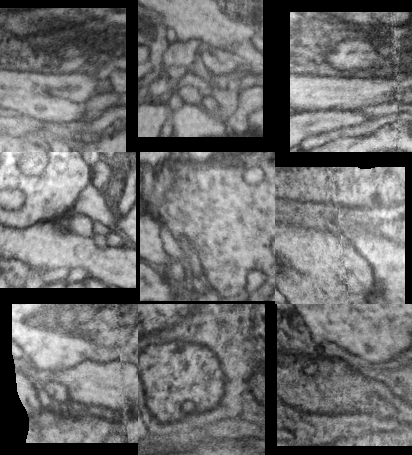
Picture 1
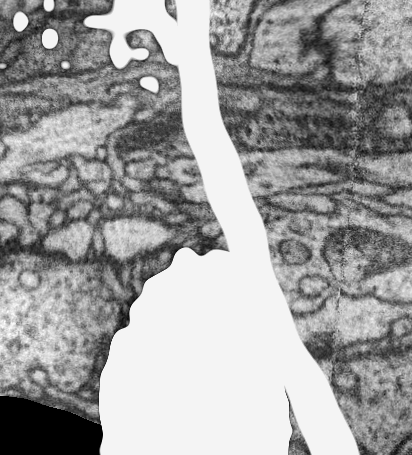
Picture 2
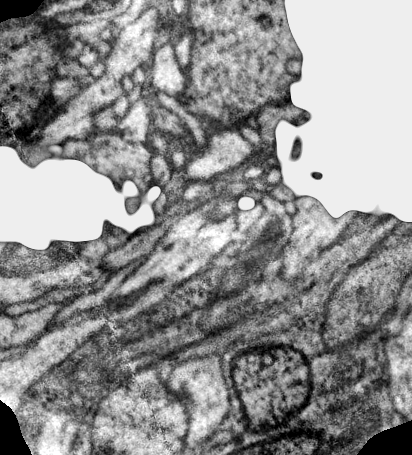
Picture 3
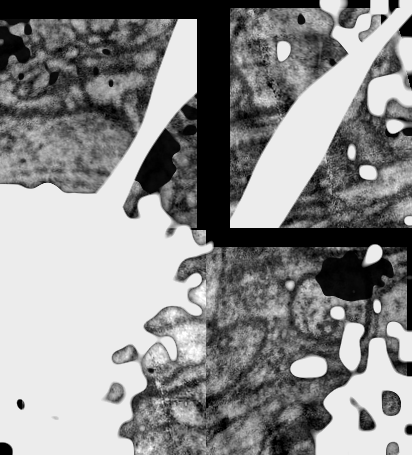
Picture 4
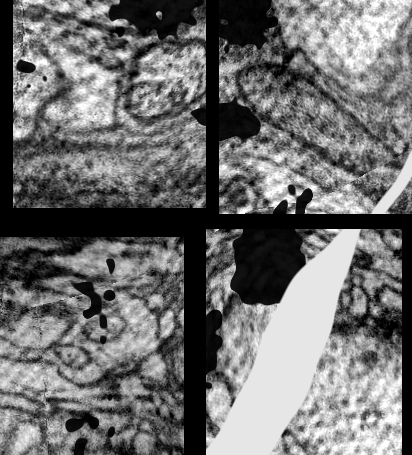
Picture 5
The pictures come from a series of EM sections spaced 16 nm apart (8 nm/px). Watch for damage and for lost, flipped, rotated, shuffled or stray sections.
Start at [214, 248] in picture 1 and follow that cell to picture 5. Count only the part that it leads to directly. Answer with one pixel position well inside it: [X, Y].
[324, 391]

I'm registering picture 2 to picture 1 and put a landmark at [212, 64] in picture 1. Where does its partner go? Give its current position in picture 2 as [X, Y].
[57, 177]

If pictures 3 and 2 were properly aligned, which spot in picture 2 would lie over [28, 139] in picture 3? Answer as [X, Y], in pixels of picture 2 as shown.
[325, 343]

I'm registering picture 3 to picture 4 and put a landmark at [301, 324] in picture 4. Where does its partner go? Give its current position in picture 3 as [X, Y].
[293, 354]

